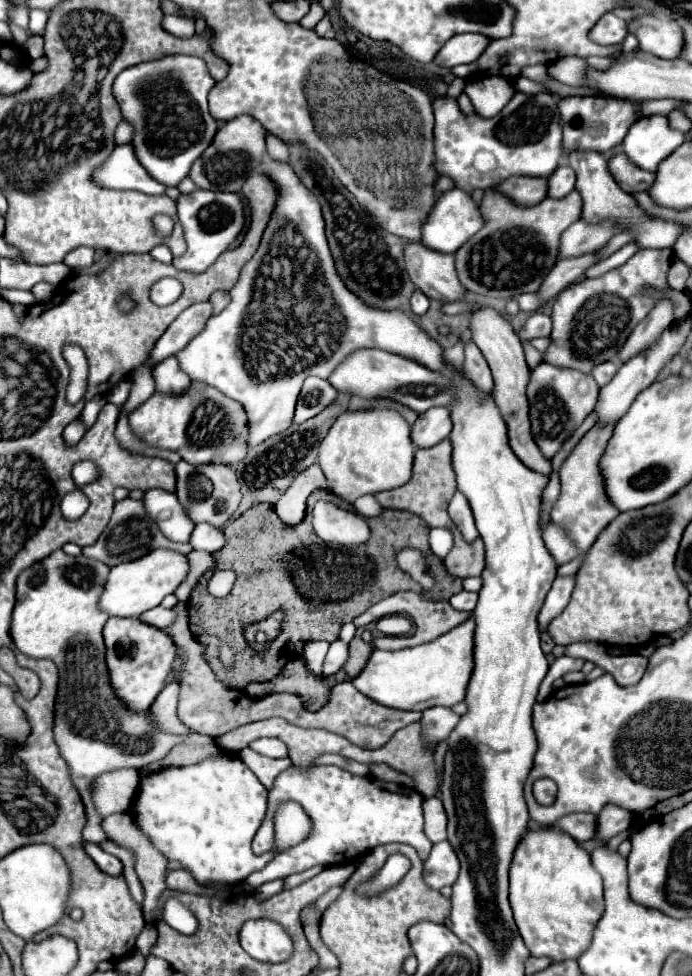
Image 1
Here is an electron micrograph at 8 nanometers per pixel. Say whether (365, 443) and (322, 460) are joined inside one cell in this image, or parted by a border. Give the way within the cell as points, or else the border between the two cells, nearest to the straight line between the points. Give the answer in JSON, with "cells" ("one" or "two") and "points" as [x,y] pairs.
{"cells":"one","points":[[342,439]]}

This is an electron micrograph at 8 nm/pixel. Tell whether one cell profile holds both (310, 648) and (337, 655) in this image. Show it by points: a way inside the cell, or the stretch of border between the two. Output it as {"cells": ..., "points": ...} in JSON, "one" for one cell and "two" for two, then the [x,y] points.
{"cells":"two","points":[[320,675],[320,669],[322,669],[322,665],[325,656],[327,655],[330,643]]}

